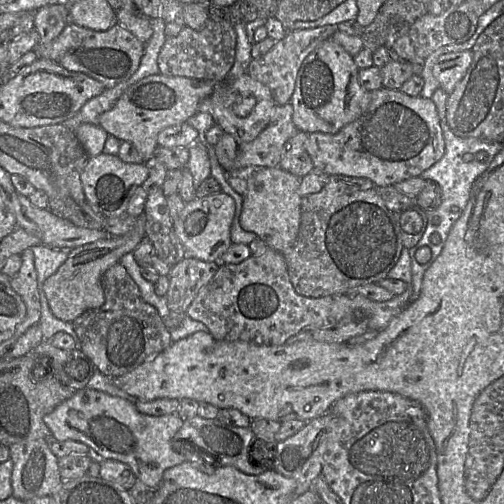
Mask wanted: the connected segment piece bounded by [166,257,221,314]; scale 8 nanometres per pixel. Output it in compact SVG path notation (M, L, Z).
M185 257L171 267L170 285L166 294L167 305L173 314L186 314L200 289L215 276L219 262L205 262Z

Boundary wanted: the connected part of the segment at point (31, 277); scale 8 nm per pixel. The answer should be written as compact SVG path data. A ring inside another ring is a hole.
M28 248L21 253L20 270L11 278L12 289L20 295L26 305L26 316L17 326L13 340L18 339L30 327L39 323L41 318L40 293L38 277L34 264L34 253Z

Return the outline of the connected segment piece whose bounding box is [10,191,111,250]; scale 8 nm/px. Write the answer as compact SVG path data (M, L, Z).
M17 191L10 194L17 226L38 237L45 246L54 249L72 250L99 240L111 238L105 230L79 227L62 219L49 209L34 206L29 198Z

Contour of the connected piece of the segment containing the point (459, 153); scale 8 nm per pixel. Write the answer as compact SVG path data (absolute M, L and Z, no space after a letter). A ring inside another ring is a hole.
M438 88L431 98L437 108L445 143L445 152L438 162L432 165L429 169L423 171L419 177L423 178L427 182L434 182L441 188L441 202L436 208L427 211L428 224L425 233L419 242L409 249L412 271L412 295L410 297L409 304L417 300L420 296L424 273L440 254L451 227L465 209L470 198L470 190L473 182L488 168L495 155L503 146L503 144L498 142L490 142L479 138L461 138L456 136L451 131L446 120L448 96L449 95L447 95L441 88ZM480 151L486 154L486 159L484 161L474 159L474 155ZM424 246L431 249L432 257L427 263L420 264L416 260L415 255L417 250Z

